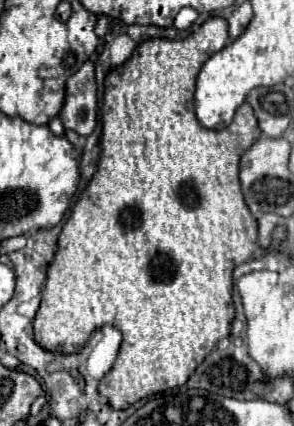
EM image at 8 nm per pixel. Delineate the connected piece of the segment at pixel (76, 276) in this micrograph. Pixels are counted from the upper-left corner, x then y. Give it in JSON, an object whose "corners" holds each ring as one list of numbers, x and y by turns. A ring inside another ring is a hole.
{"corners":[[213,16,205,24,201,24,201,28,185,40,149,38,149,40,139,42,135,52,131,54,131,58,127,62,123,62,121,66,111,68,107,72,105,96,103,96,103,108,101,108,101,112,103,112,103,118,101,118,103,134,101,134,101,154,99,154,99,162,97,162,97,172,95,172,93,180,89,182,89,186,79,196,77,204,73,206,71,216,59,234,57,252,53,256,53,262,47,268,47,282,45,282,45,290,41,294,41,306,39,306,35,322,33,322,35,342,41,348,51,350,51,352,75,354,75,352,81,352,81,348,85,346,85,342,89,340,89,336,97,328,101,328,105,324,119,328,123,334,119,356,117,356,111,372,107,372,99,382,99,394,105,396,109,400,109,406,115,410,125,410,145,396,163,392,167,388,183,386,189,380,189,376,195,372,199,362,203,362,203,358,215,348,215,344,221,338,227,338,231,332,231,322,235,316,235,306,231,300,231,288,233,288,231,272,233,272,233,268,237,264,243,264,243,262,253,260,253,258,263,254,263,250,257,244,257,220,249,212,249,208,243,200,243,194,241,194,241,186,239,186,239,158,241,158,243,150,247,150,247,146,251,146,251,142,255,142,261,136,261,130,257,126,257,118,253,116,253,110,247,102,243,102,237,108,237,116,233,118,233,122,225,130,207,130,197,122,197,118,193,114,195,78,197,78,203,62,211,54,215,54,223,46,227,46,227,42,229,42,227,22,219,16]]}

